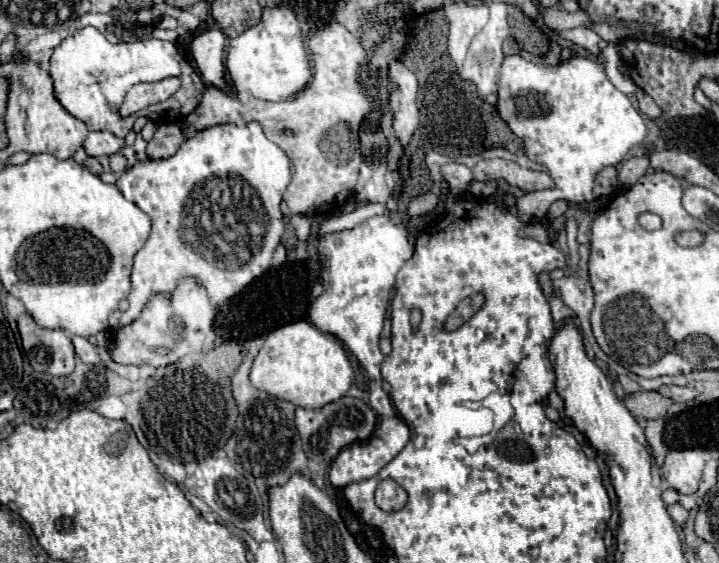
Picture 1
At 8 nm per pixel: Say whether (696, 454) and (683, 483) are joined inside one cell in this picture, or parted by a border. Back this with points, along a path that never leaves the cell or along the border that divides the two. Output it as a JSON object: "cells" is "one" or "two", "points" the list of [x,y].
{"cells":"one","points":[[687,468]]}

